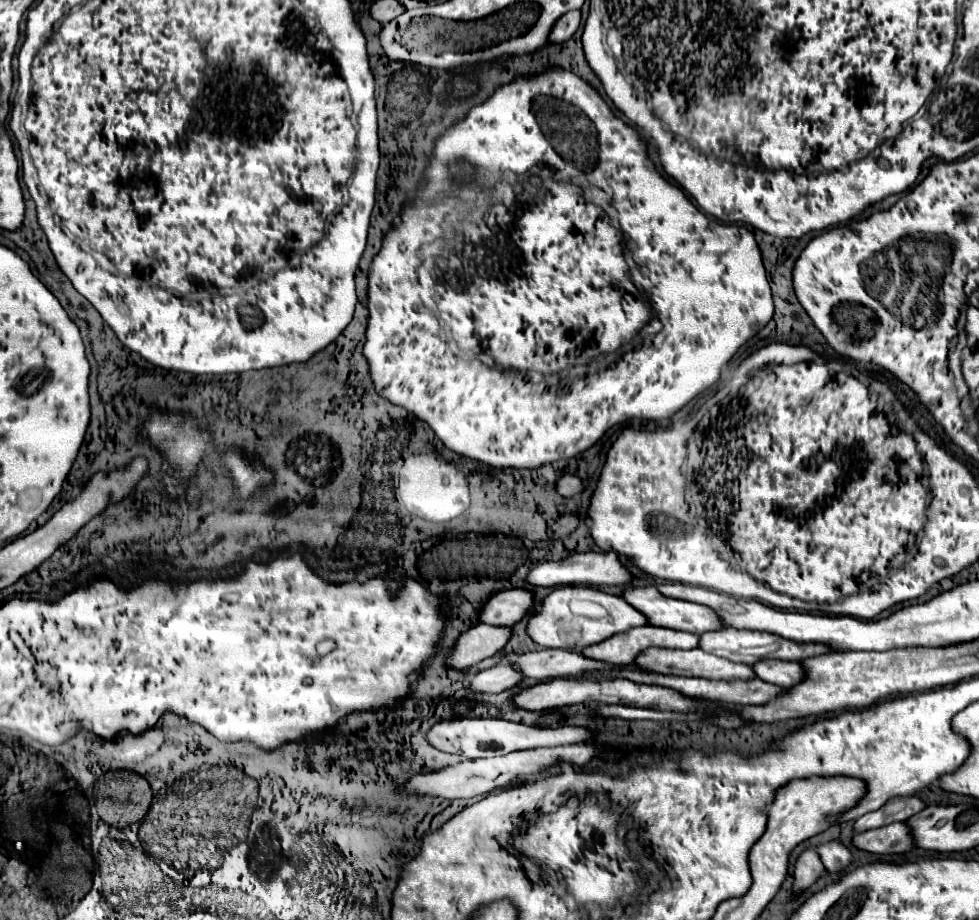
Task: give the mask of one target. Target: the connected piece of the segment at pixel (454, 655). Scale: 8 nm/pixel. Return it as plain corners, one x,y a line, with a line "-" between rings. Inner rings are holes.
474,625
464,631
454,643
454,651
446,657
444,665
454,671
462,671
470,665
480,663
486,657
494,657
504,649
510,639
508,627
490,627
490,625

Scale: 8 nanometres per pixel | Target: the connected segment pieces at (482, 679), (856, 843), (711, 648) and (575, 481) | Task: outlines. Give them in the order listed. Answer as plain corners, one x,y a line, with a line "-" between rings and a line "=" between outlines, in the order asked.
496,665
470,677
472,693
502,693
520,683
522,677
508,665
=
892,823
854,835
852,847
876,855
906,853
912,849
912,837
910,837
910,829
904,827
904,823
=
720,629
720,631
706,631
700,637
700,649
708,651
716,657
724,657
734,663
744,663
744,665
754,665
756,661
762,659
786,659
786,661
798,661
804,657
812,655
822,655
828,651
828,647
818,647
818,645
800,645
800,643
788,643
788,639
782,639
778,635
768,635
768,633
758,633
758,631
734,631
734,629
=
562,475
558,481
556,481
556,491
562,495
562,497
574,497
578,493
584,491
584,485
578,477
574,475

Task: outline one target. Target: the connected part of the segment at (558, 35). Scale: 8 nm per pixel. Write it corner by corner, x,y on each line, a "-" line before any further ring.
568,11
566,15
562,15
554,23
554,27
552,27
550,35
548,35
548,43
564,43
564,41
568,41
576,33
578,25
580,25
580,11

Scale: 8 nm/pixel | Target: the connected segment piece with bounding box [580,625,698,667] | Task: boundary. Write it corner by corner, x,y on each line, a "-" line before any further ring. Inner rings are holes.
634,627
632,631
622,631
620,635
612,635
612,639
604,639
594,643
592,647
584,647
580,653
588,655
588,659
602,659
612,665
628,665
634,663
636,655
646,647
676,647
676,649
696,649
698,635
664,629
664,627

